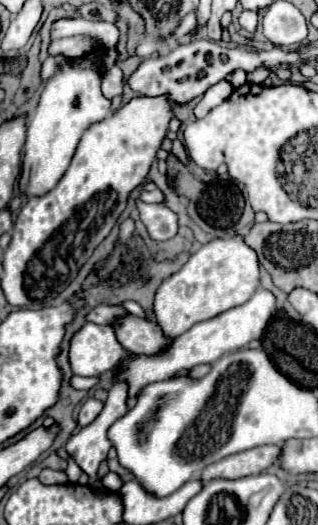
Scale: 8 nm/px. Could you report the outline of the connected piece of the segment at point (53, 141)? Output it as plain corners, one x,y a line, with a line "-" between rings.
97,47
91,53
61,61
59,69
45,83
41,99
33,117
27,121
27,141
23,149
23,173
19,179
19,189
27,195
45,195
63,177
69,167
73,153
79,145
81,135
89,125
95,125
109,117
111,99
101,91
101,67
103,49

